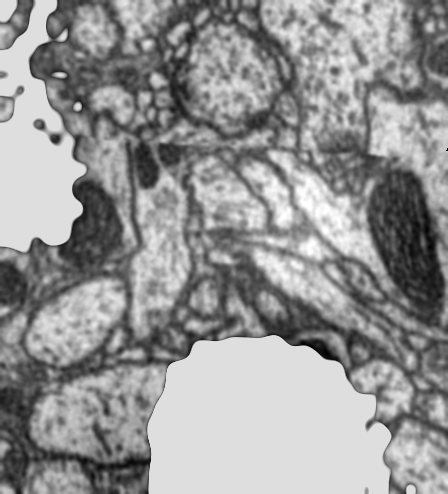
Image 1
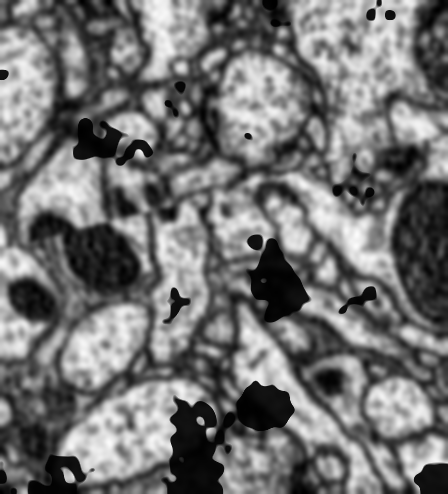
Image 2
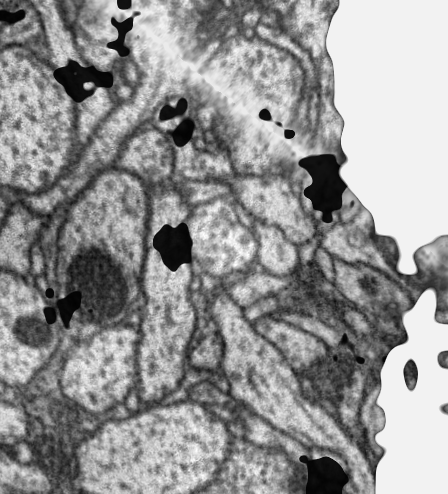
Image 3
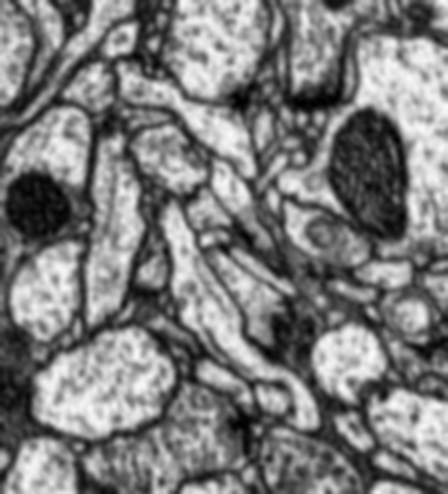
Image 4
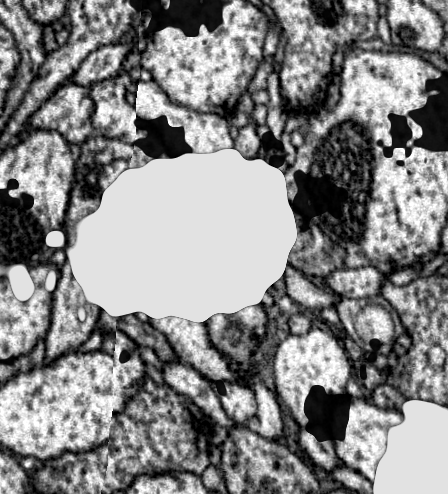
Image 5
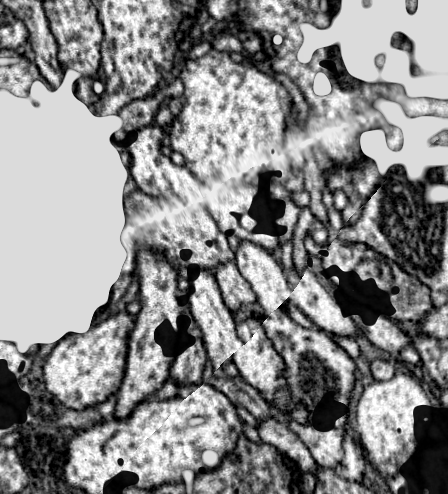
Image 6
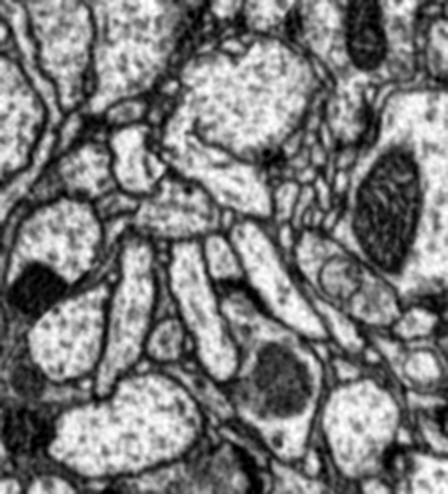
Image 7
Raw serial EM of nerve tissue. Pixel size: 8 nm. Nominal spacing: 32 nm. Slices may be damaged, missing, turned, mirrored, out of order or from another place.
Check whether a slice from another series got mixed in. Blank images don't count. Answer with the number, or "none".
none

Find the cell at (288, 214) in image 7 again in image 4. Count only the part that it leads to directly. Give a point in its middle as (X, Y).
(264, 132)

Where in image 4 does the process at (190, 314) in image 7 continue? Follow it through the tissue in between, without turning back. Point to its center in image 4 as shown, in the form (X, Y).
(205, 307)

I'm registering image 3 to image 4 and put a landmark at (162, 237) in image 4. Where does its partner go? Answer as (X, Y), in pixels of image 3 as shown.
(210, 322)

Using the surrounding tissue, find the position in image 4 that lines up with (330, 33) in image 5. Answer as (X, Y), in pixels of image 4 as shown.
(337, 16)

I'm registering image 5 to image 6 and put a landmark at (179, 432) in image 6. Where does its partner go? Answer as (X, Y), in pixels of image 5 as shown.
(82, 402)

